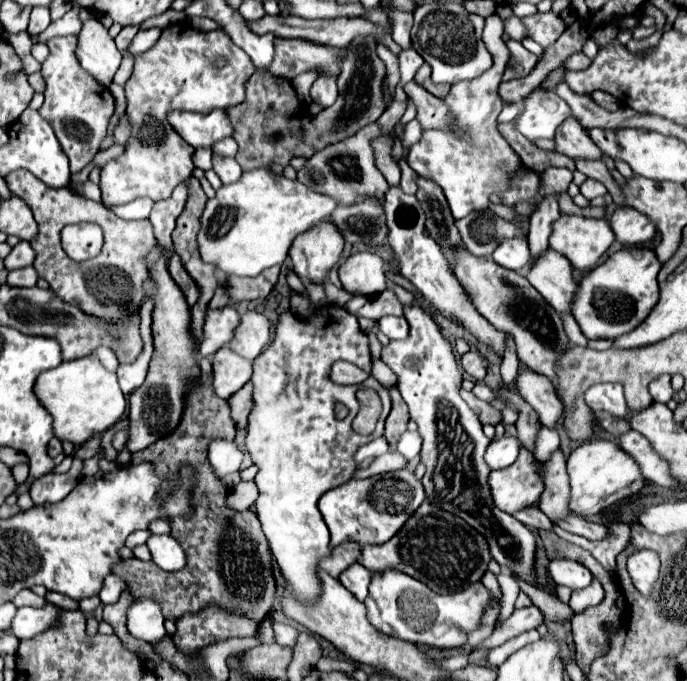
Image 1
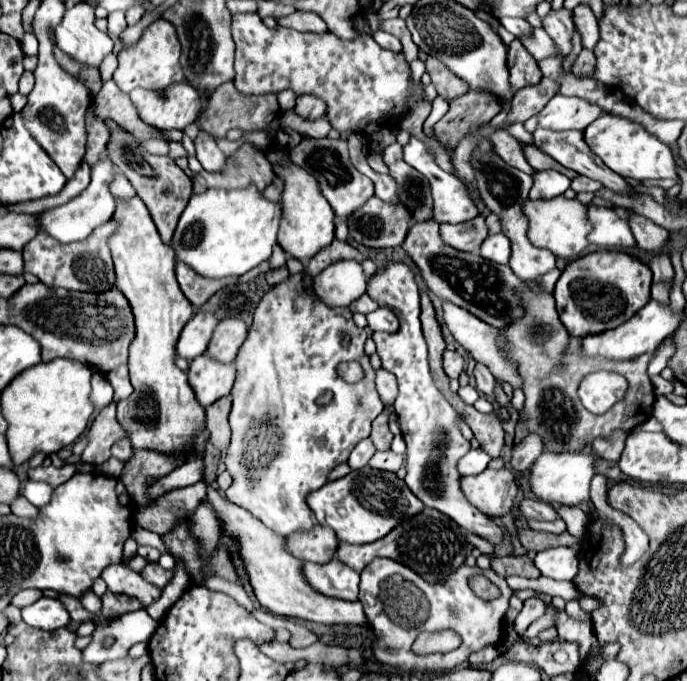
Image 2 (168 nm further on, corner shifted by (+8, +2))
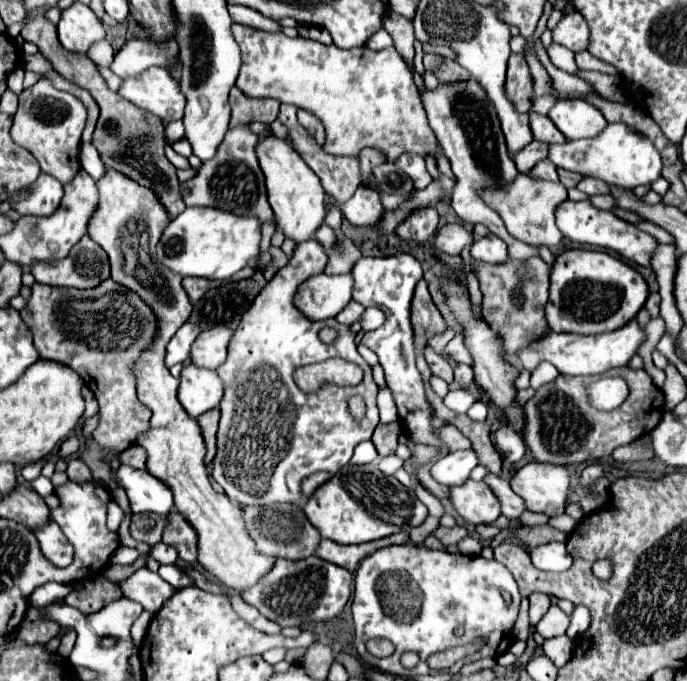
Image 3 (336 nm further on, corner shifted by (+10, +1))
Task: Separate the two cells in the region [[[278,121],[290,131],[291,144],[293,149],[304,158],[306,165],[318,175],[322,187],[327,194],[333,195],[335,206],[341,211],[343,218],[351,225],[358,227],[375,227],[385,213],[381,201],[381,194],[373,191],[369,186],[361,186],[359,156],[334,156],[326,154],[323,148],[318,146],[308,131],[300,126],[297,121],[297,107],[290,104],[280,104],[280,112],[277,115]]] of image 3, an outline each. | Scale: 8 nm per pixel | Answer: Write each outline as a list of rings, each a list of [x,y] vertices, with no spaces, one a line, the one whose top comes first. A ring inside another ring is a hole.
[[[280,104],[280,112],[277,116],[278,121],[290,131],[293,149],[300,154],[300,157],[304,158],[304,162],[314,171],[315,175],[318,175],[326,193],[333,195],[335,202],[340,204],[351,199],[358,186],[361,186],[359,156],[334,156],[326,154],[326,151],[318,146],[318,143],[308,134],[308,131],[298,123],[297,107],[295,105]]]
[[[358,186],[354,196],[345,203],[334,202],[343,218],[358,227],[375,227],[385,213],[381,194],[369,186]]]

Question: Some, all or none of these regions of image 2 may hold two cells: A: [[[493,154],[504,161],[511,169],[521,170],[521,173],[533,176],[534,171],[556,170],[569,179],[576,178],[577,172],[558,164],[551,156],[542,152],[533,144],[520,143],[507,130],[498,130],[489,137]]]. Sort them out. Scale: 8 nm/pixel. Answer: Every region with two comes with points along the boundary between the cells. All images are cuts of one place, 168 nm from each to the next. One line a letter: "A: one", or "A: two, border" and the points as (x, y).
A: two, border (521, 143), (520, 148), (523, 156), (534, 170)

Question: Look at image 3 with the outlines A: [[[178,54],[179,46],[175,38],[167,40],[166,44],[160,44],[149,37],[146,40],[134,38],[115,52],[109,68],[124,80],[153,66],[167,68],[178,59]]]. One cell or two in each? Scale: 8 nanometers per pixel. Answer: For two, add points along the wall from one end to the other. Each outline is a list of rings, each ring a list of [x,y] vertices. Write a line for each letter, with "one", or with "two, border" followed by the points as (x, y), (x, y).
A: one

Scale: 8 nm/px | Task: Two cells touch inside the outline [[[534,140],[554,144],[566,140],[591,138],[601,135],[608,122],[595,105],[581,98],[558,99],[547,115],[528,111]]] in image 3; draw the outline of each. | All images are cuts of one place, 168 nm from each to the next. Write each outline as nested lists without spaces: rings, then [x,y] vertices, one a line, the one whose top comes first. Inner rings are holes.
[[[581,98],[558,99],[547,117],[567,141],[601,135],[608,122],[595,105]]]
[[[530,108],[528,118],[534,140],[549,143],[551,146],[566,141],[566,137],[562,135],[561,131],[556,128],[556,125],[547,115],[541,115],[541,113],[535,112],[533,108]]]

